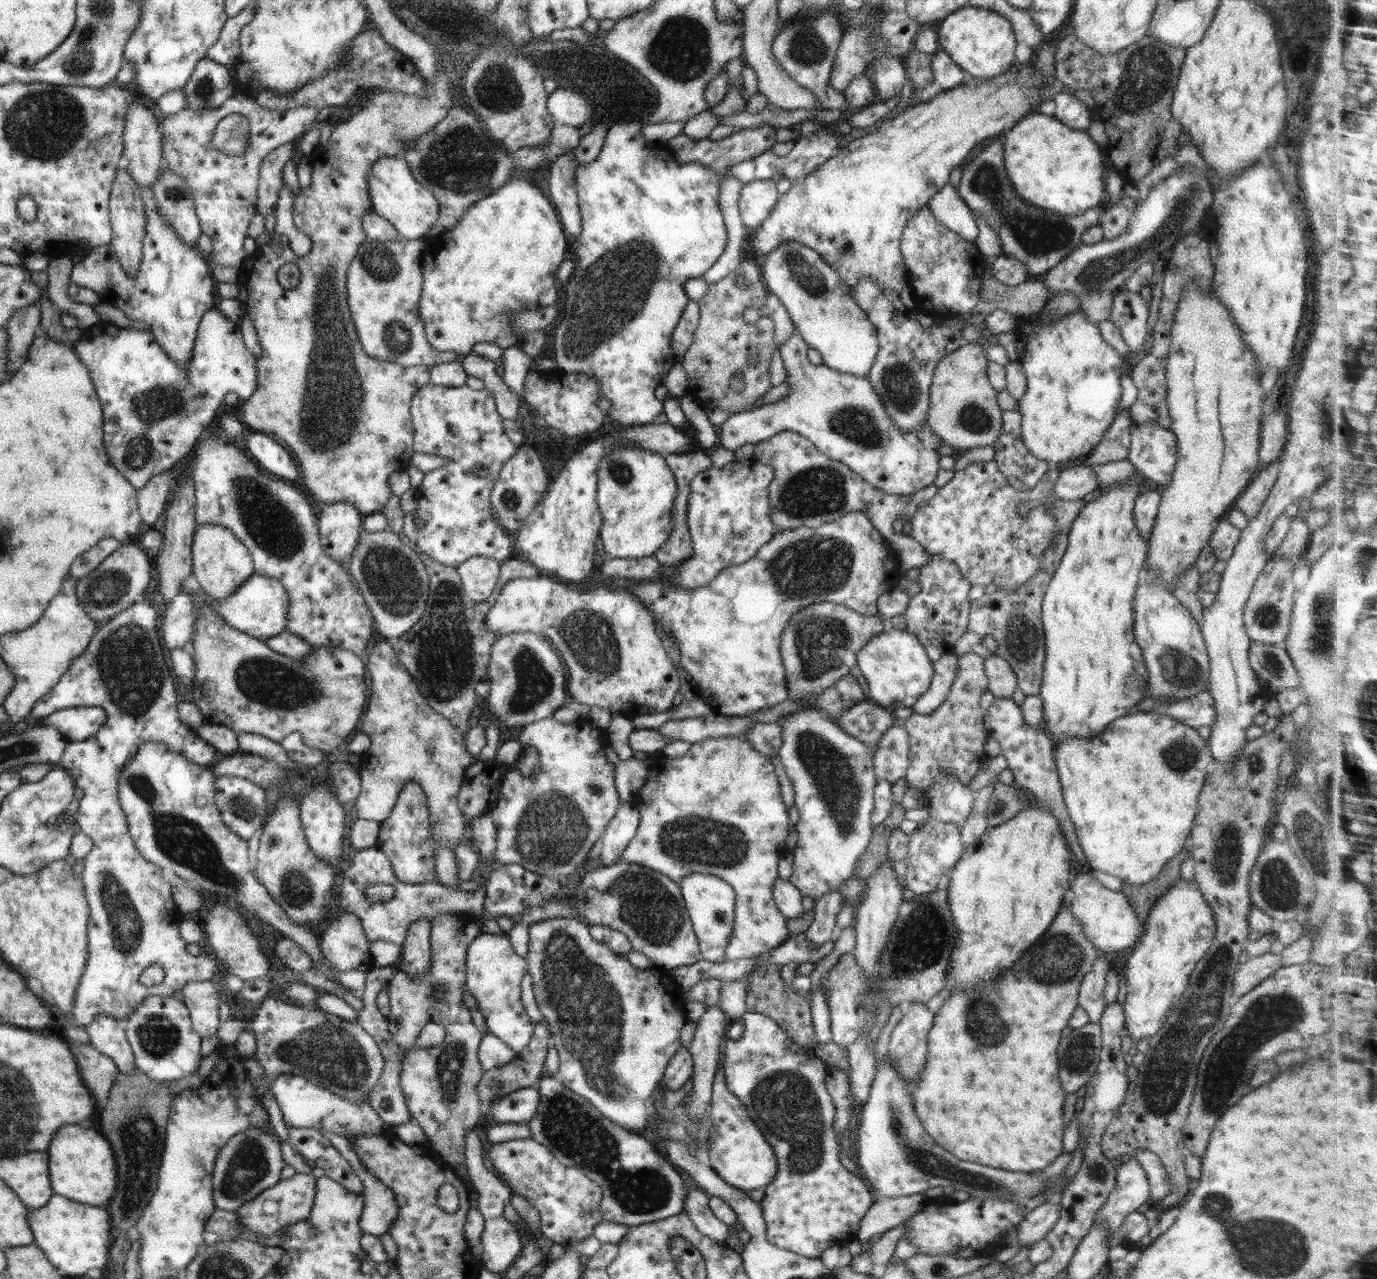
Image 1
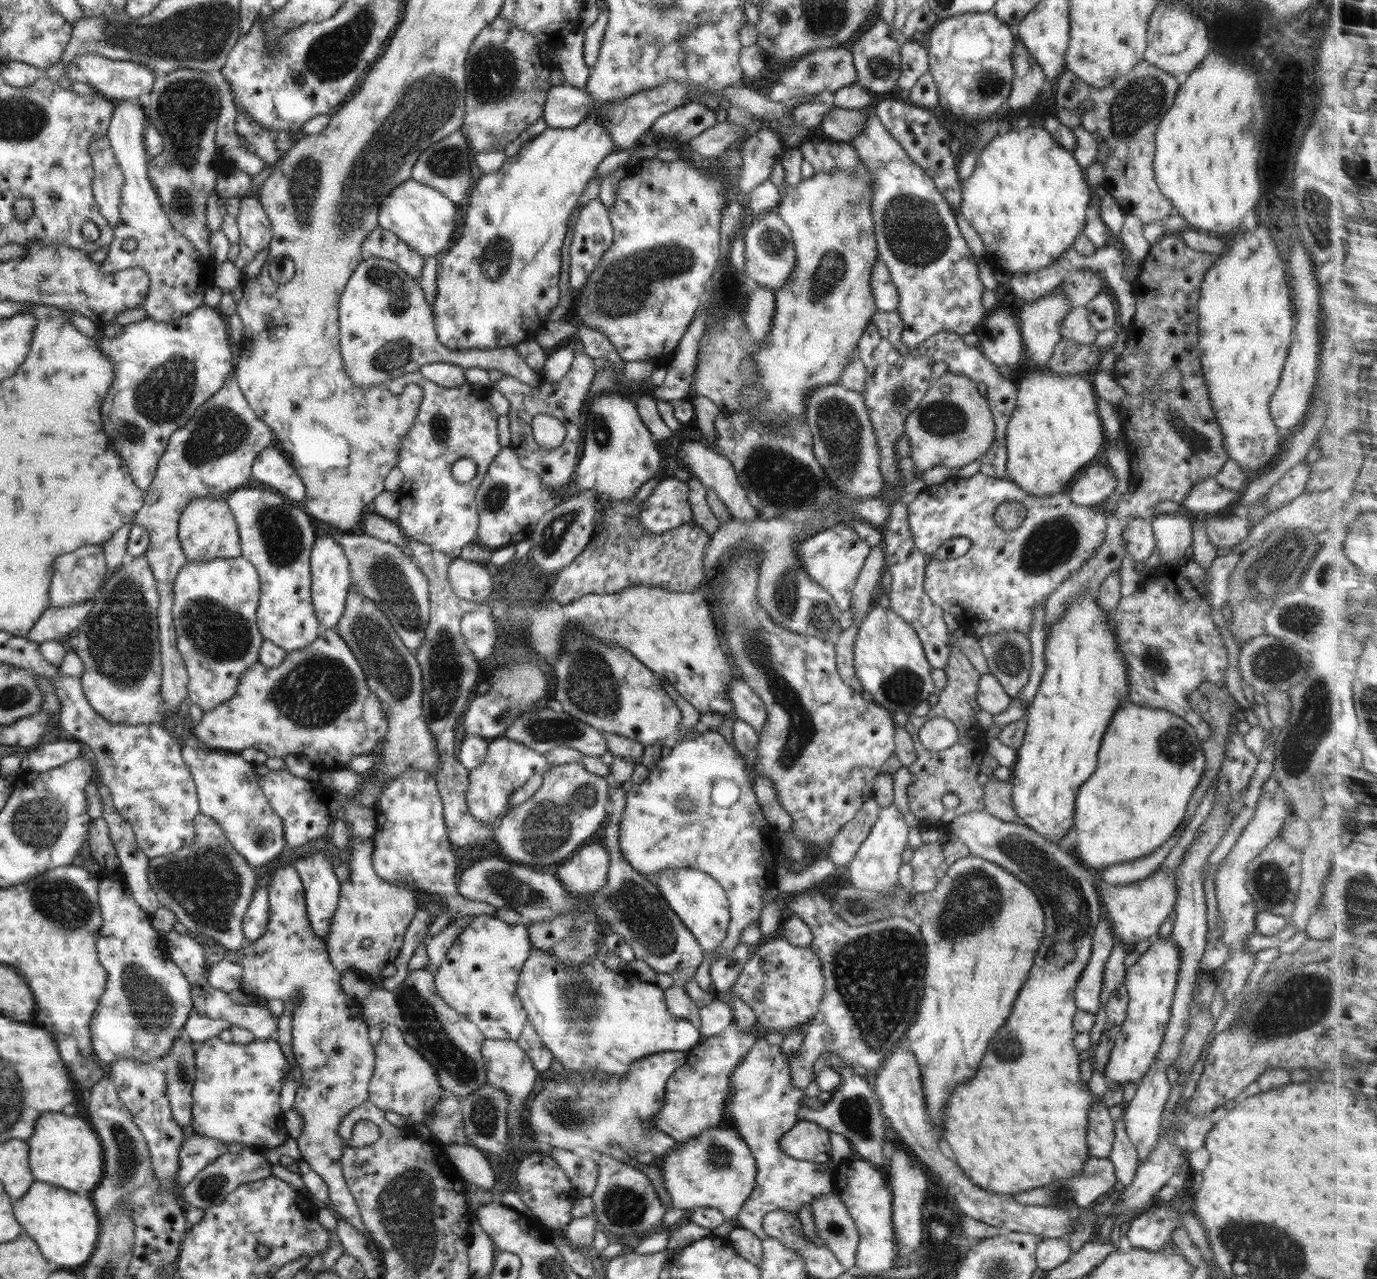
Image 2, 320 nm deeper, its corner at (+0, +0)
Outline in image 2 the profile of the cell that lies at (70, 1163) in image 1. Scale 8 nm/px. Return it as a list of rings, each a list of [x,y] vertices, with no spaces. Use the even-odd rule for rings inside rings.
[[[71,1110],[65,1112],[44,1112],[34,1123],[34,1132],[27,1140],[30,1148],[30,1171],[39,1182],[58,1186],[81,1195],[91,1195],[104,1176],[104,1150],[93,1127],[75,1116]]]

